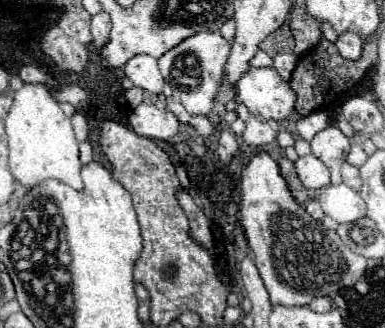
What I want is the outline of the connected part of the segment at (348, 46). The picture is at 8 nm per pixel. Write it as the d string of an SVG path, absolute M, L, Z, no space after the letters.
M346 32L346 34L338 36L336 48L340 50L340 54L346 60L358 60L362 56L362 38L354 32Z

